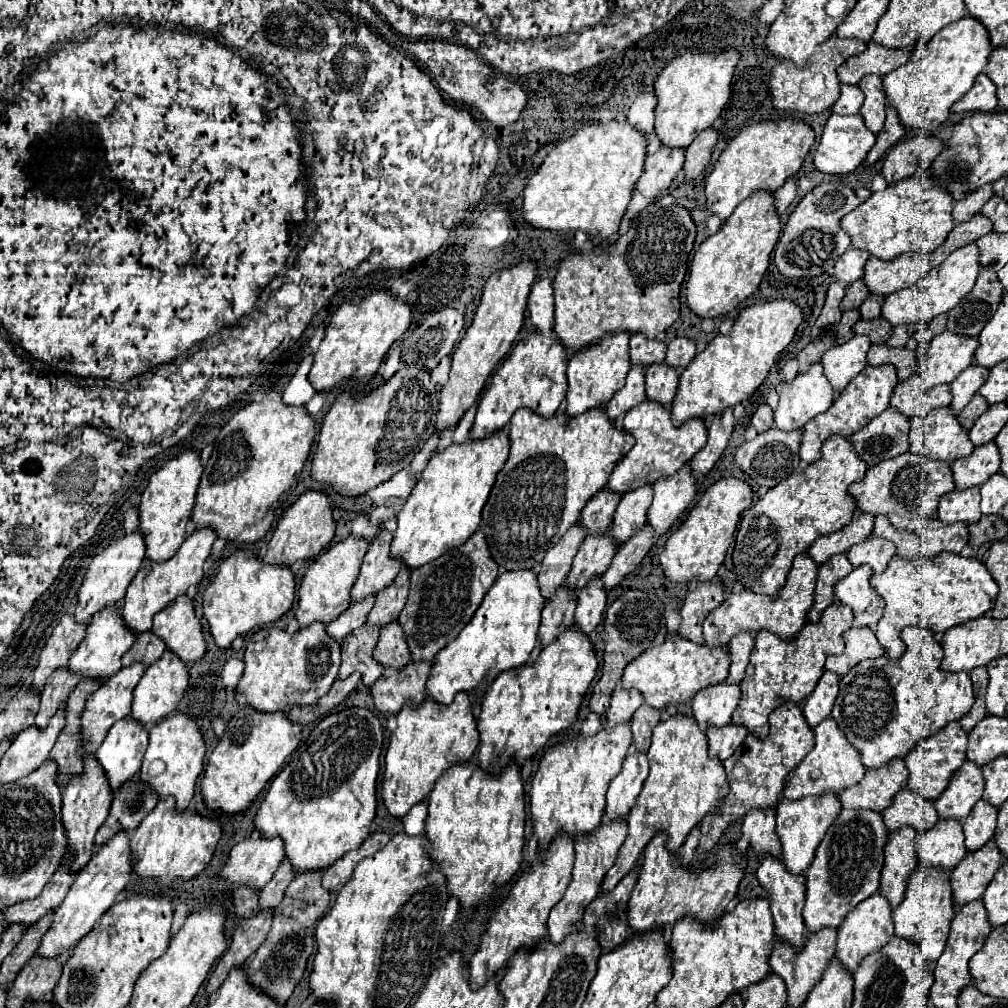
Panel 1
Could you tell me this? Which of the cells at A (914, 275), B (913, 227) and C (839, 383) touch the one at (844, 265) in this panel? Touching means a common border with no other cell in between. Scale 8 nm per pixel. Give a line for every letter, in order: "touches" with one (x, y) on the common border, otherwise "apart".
A: touches (864, 266)
B: touches (861, 249)
C: apart

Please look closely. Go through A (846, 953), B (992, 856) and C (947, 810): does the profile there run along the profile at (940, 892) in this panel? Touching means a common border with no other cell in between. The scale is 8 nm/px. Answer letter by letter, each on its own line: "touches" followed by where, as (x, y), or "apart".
A: touches (893, 921)
B: touches (951, 892)
C: apart

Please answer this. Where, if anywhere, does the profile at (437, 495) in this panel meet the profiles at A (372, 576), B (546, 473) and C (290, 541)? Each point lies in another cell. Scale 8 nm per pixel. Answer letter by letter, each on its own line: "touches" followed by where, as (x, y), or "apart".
A: touches (389, 551)
B: touches (495, 477)
C: apart

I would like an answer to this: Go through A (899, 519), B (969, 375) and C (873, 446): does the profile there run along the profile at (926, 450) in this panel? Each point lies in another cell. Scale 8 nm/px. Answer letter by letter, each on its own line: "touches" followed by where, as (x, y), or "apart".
A: touches (928, 458)
B: touches (951, 411)
C: touches (908, 435)

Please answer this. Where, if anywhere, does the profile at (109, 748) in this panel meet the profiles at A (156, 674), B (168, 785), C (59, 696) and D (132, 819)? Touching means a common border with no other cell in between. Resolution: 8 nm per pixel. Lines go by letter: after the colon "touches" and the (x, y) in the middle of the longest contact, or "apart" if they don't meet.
A: touches (137, 723)
B: touches (144, 752)
C: apart
D: touches (126, 784)

